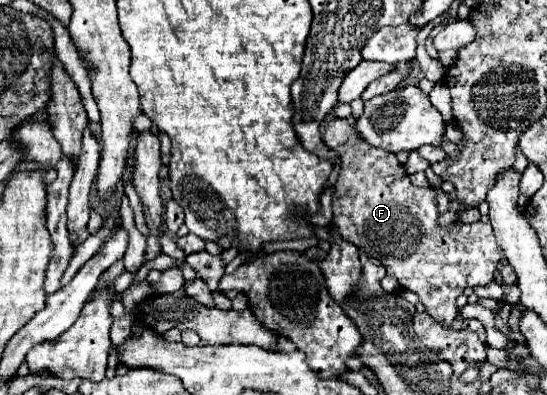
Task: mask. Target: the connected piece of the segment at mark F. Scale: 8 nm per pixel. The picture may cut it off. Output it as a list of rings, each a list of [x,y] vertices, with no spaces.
[[[333,119],[331,123],[327,123],[327,127],[323,129],[323,141],[327,147],[333,147],[341,155],[341,171],[333,193],[333,223],[339,227],[341,237],[363,249],[369,257],[377,257],[387,273],[399,279],[399,285],[403,289],[419,295],[425,311],[439,325],[451,327],[459,313],[459,309],[455,307],[455,299],[463,293],[465,287],[491,283],[493,273],[503,259],[503,251],[499,251],[493,227],[481,221],[473,225],[453,223],[449,227],[441,227],[437,223],[437,189],[419,189],[411,185],[405,165],[399,163],[397,155],[363,143],[363,139],[359,139],[355,129],[345,119]]]

